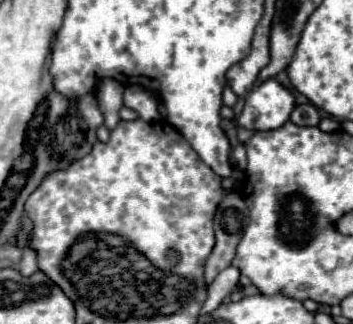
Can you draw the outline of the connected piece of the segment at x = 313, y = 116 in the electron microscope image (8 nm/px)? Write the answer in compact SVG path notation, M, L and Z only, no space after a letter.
M312 103L306 105L297 105L290 116L290 121L300 127L310 127L310 125L318 125L320 123L320 115L318 109Z

